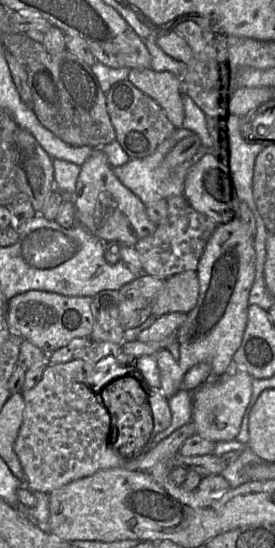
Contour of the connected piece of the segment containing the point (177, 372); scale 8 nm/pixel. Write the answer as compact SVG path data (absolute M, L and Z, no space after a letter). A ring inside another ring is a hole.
M235 217L225 224L215 227L208 239L196 269L199 294L195 307L187 314L185 322L168 337L154 342L124 342L124 353L138 359L141 356L155 358L160 373L160 390L166 398L175 395L180 389L186 372L200 362L207 362L212 369L212 378L225 374L230 367L235 366L233 355L241 345L248 321L249 294L256 275L256 251L254 236L249 226L240 218Z

